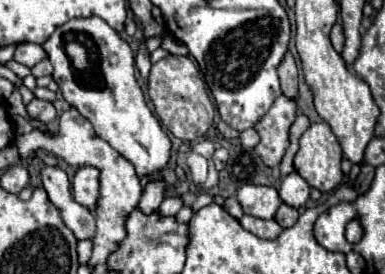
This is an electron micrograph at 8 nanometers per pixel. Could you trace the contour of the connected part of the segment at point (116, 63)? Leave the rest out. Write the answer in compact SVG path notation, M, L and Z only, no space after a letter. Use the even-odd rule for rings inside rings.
M99 16L71 18L63 26L59 26L41 46L55 68L53 80L59 84L65 100L93 124L97 136L109 142L119 154L123 154L135 166L139 176L153 174L169 162L171 142L163 132L159 120L145 104L145 96L135 80L135 56L129 44L121 40L121 36L107 22L103 22ZM67 42L93 42L97 46L97 56L101 62L95 78L99 88L89 88L85 82L81 82L77 70L73 68L73 62L65 52Z

